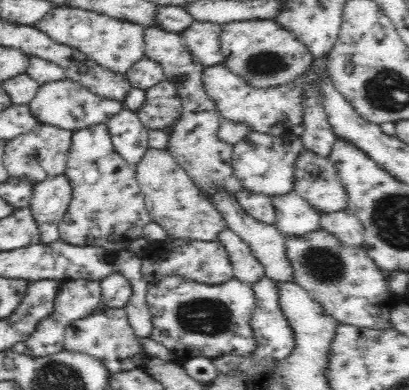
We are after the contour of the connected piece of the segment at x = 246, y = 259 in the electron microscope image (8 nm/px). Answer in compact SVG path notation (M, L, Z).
M226 229L221 231L218 240L231 261L234 278L252 284L265 276L264 266L254 257L252 250L236 233Z

